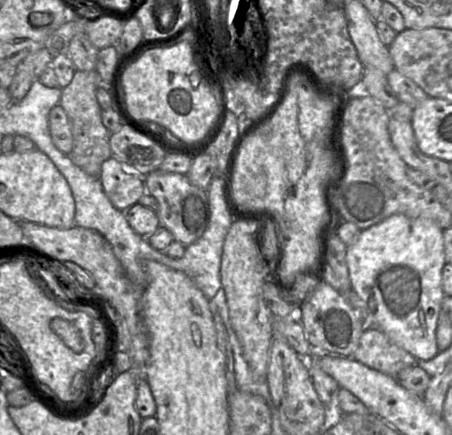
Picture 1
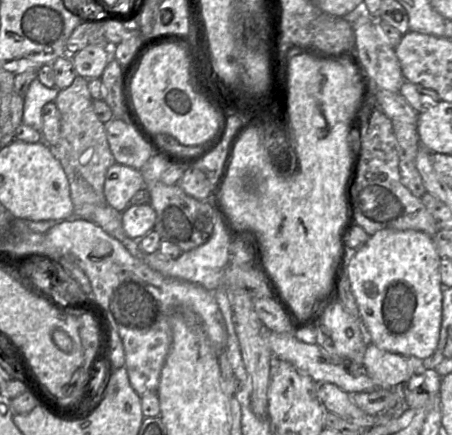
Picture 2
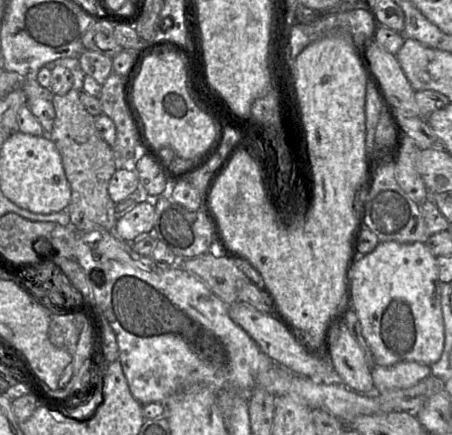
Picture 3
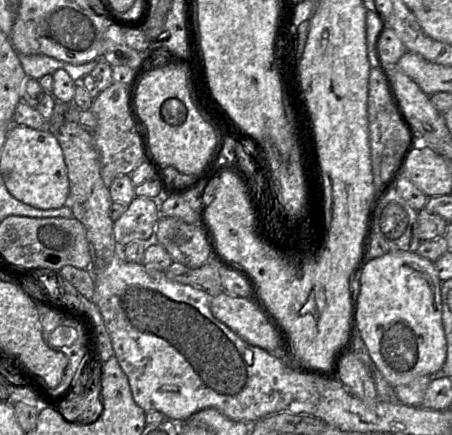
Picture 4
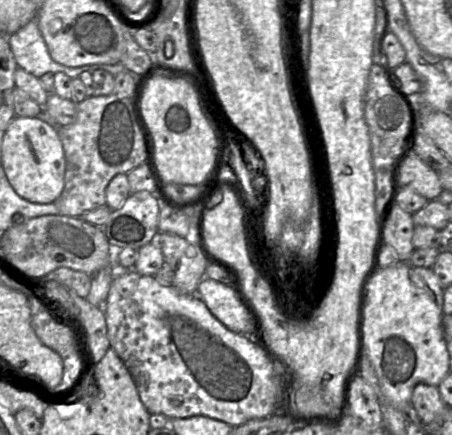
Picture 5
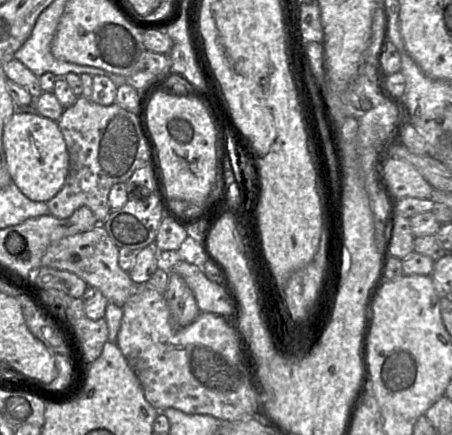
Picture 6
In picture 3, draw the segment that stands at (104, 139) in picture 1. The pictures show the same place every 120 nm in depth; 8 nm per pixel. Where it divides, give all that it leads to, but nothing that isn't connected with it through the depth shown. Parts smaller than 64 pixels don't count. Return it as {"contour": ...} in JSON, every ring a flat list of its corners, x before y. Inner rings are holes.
{"contour":[[72,88,64,95,54,95,52,104,55,119,49,139,55,144,64,172,70,184,71,199,67,207,74,230,104,229,110,231,116,224,115,203,109,196,109,181,117,169,112,147,106,143,95,126,95,117,86,111,80,101,82,89]]}

